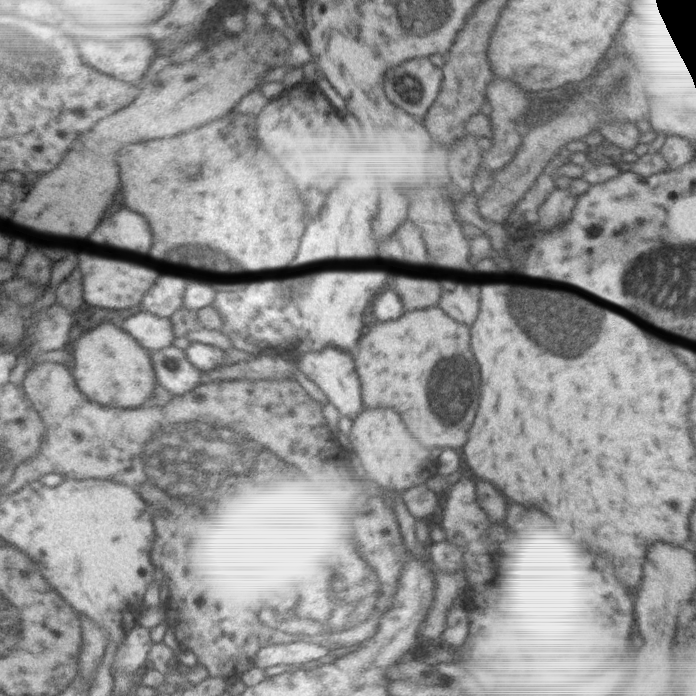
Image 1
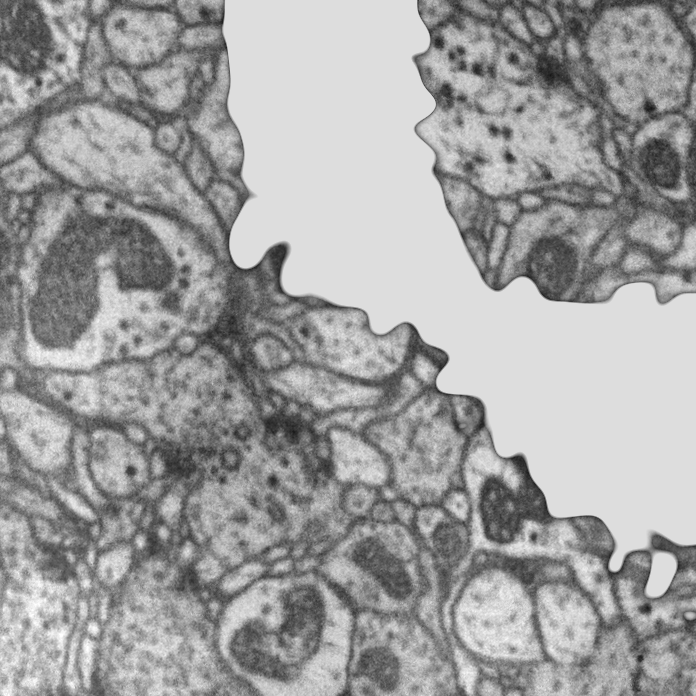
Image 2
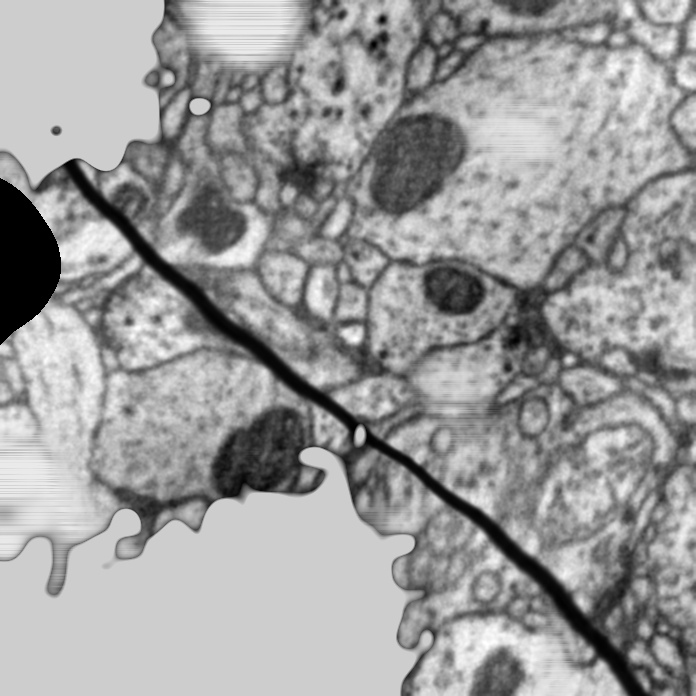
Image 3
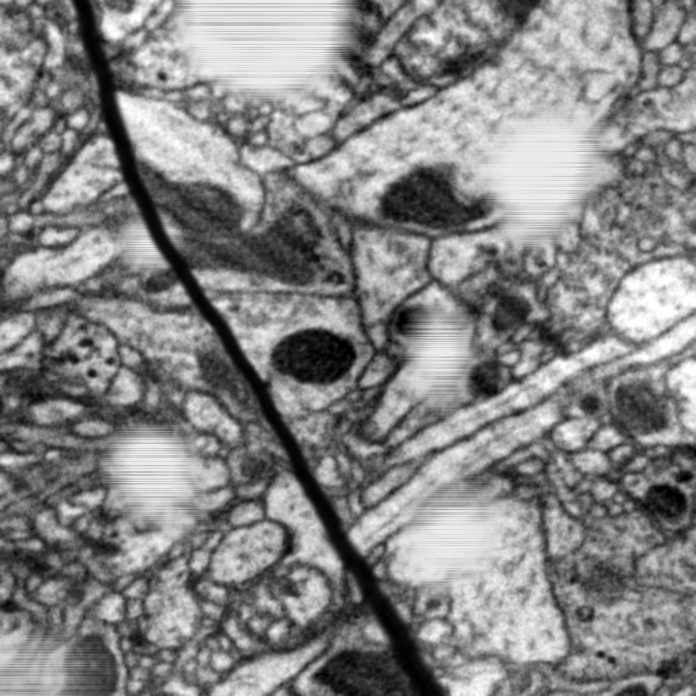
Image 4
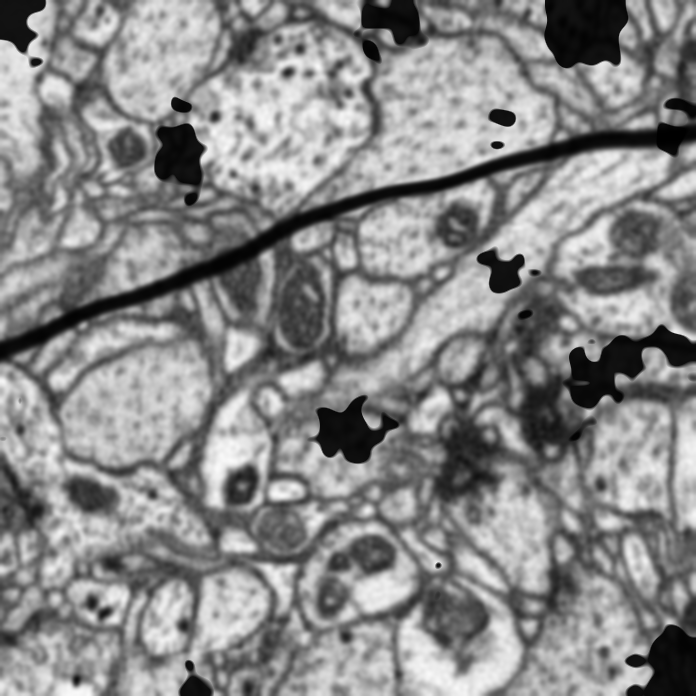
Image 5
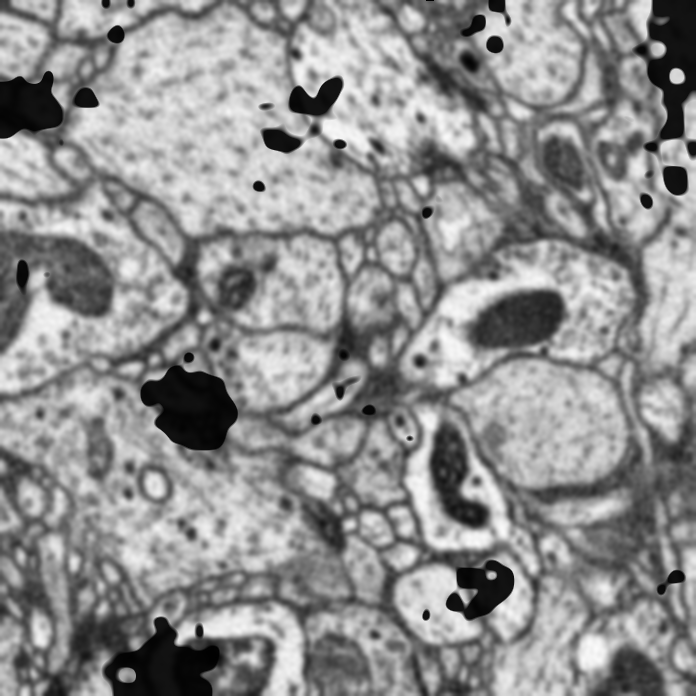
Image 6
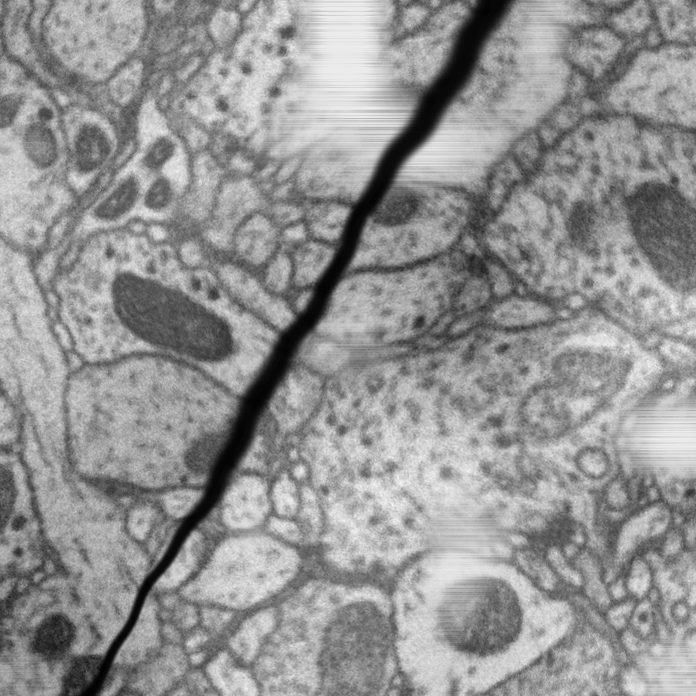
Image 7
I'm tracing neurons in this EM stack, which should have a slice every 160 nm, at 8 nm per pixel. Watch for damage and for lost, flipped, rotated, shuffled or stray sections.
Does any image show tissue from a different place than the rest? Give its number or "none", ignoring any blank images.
4

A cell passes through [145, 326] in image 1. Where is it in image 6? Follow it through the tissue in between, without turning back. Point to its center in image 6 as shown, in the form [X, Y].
[403, 524]

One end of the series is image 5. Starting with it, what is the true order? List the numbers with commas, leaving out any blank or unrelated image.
5, 2, 6, 7, 3, 1

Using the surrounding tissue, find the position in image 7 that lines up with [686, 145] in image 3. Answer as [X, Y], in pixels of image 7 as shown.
[606, 82]

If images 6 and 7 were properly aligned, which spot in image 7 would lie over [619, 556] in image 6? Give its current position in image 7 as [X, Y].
[60, 546]

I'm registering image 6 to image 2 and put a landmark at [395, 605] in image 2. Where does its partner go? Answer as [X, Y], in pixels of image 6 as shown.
[347, 607]

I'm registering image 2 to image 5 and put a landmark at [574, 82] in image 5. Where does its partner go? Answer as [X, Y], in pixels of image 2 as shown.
[202, 51]

